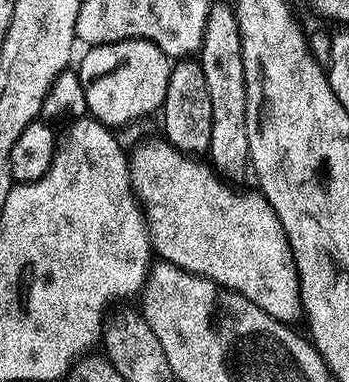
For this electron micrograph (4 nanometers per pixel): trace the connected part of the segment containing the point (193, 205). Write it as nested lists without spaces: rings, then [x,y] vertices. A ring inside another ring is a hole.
[[[165,140],[144,142],[136,151],[131,151],[128,167],[130,168],[130,176],[132,177],[132,190],[136,194],[136,199],[140,201],[144,211],[144,219],[148,222],[148,235],[152,241],[155,257],[174,264],[186,272],[197,274],[199,278],[209,278],[210,281],[215,282],[217,286],[225,290],[233,290],[242,296],[246,296],[246,300],[258,304],[258,308],[262,308],[262,312],[274,316],[274,320],[285,324],[296,324],[296,321],[299,323],[302,318],[300,308],[300,281],[296,275],[296,265],[292,259],[292,250],[288,247],[288,237],[278,220],[278,216],[274,216],[274,208],[264,199],[264,195],[259,192],[239,194],[238,191],[231,190],[228,187],[231,185],[225,179],[221,178],[207,161],[202,161],[204,160],[197,160],[195,157],[180,153],[180,151],[176,150]]]

